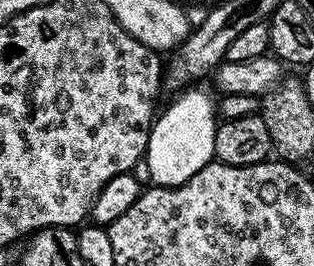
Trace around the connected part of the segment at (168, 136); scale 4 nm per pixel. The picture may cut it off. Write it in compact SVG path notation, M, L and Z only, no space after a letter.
M185 90L176 97L177 100L165 113L154 119L149 130L149 144L145 147L144 167L149 167L149 176L154 185L174 188L187 182L203 166L214 159L215 134L219 123L215 111L215 100L205 92Z

